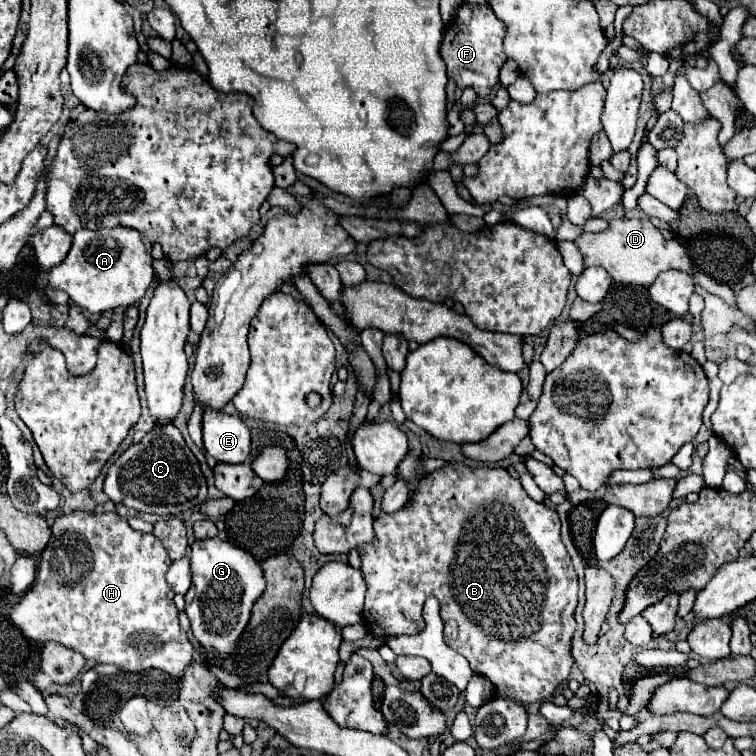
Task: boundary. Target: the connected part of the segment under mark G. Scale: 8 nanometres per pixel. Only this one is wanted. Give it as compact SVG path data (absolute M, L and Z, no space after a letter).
M218 537L194 541L190 549L190 565L194 573L192 587L184 599L192 633L206 651L216 653L220 659L236 659L240 651L240 637L250 621L252 607L266 587L262 567L248 551Z

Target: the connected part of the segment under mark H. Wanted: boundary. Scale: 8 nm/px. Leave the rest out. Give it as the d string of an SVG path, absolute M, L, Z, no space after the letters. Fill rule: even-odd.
M118 513L58 515L52 539L38 561L40 575L12 609L10 619L32 641L58 641L94 663L112 663L124 671L162 669L180 681L194 647L178 623L174 591L166 583L170 565L162 543L152 533L134 531ZM98 637L116 639L98 641Z

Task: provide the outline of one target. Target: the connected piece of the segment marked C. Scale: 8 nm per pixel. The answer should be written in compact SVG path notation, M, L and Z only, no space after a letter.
M156 423L156 427L146 433L140 443L130 445L110 465L104 485L114 503L122 501L122 491L140 491L140 511L156 513L160 517L190 511L206 499L206 479L198 461L172 423Z

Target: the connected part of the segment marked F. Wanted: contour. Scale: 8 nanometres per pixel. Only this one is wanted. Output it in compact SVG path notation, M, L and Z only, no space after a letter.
M464 3L446 27L442 41L442 57L448 67L448 77L456 81L460 89L472 87L480 97L488 97L498 83L498 71L506 61L502 39L506 35L506 25L494 15L490 5L468 5Z

